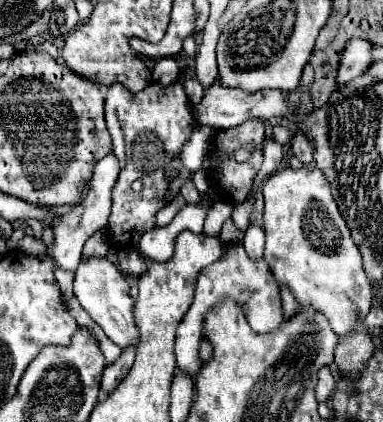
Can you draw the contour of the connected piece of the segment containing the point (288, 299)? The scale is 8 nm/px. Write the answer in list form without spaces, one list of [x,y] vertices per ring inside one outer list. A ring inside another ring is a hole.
[[[282,288],[282,308],[284,308],[284,316],[286,316],[286,320],[288,320],[290,316],[294,316],[296,310],[298,310],[298,302],[294,300],[290,288]]]

